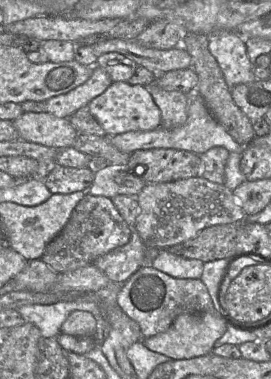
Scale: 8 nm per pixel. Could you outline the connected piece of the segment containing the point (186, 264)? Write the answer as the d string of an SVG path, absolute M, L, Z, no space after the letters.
M160 250L148 262L155 269L175 278L200 279L204 269L204 262L197 259L184 258L167 250Z

